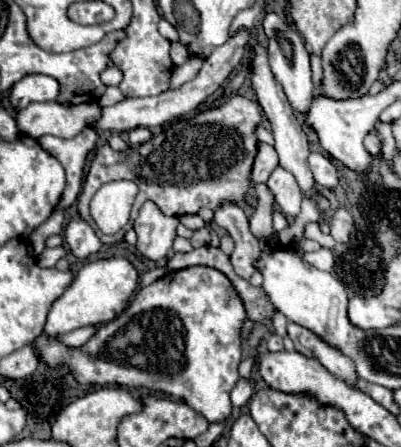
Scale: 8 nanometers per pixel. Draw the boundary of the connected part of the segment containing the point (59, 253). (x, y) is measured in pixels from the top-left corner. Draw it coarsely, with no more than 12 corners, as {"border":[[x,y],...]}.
{"border":[[64,246],[44,248],[38,256],[38,264],[44,268],[54,266],[66,256]]}

